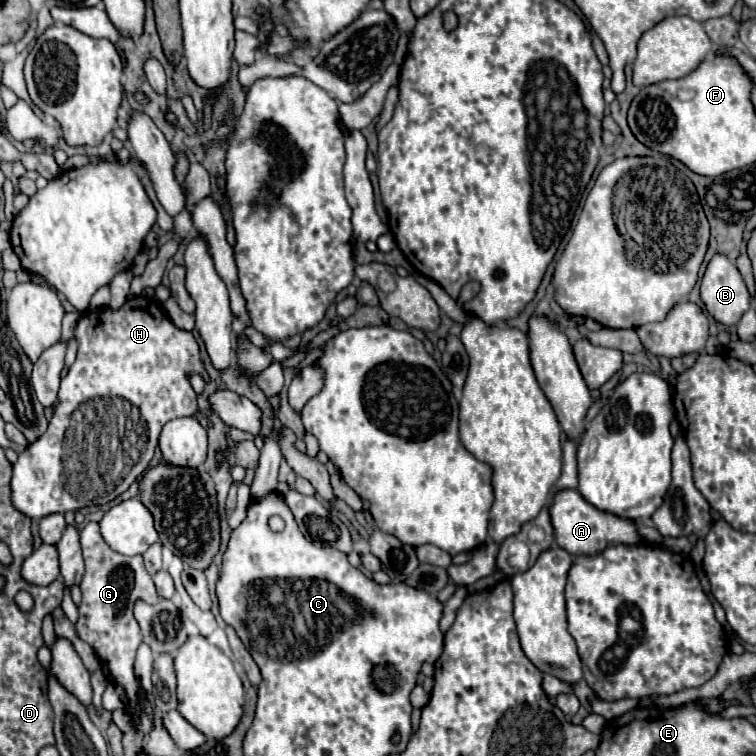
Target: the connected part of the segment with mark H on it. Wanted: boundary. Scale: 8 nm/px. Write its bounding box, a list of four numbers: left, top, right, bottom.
[12,296,210,518]

